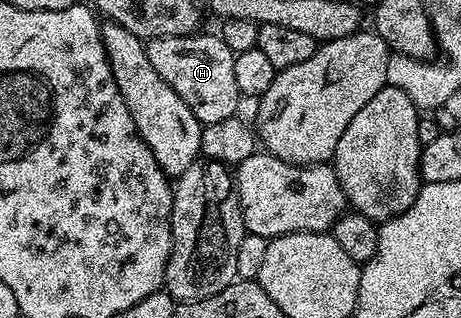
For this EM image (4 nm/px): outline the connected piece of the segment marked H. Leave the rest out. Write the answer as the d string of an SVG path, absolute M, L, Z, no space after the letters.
M201 34L155 37L146 42L145 48L147 57L151 57L151 65L155 65L155 73L183 97L187 109L191 109L204 125L234 118L238 114L237 106L243 103L243 96L239 93L239 85L235 85L233 51L227 49L220 34Z

